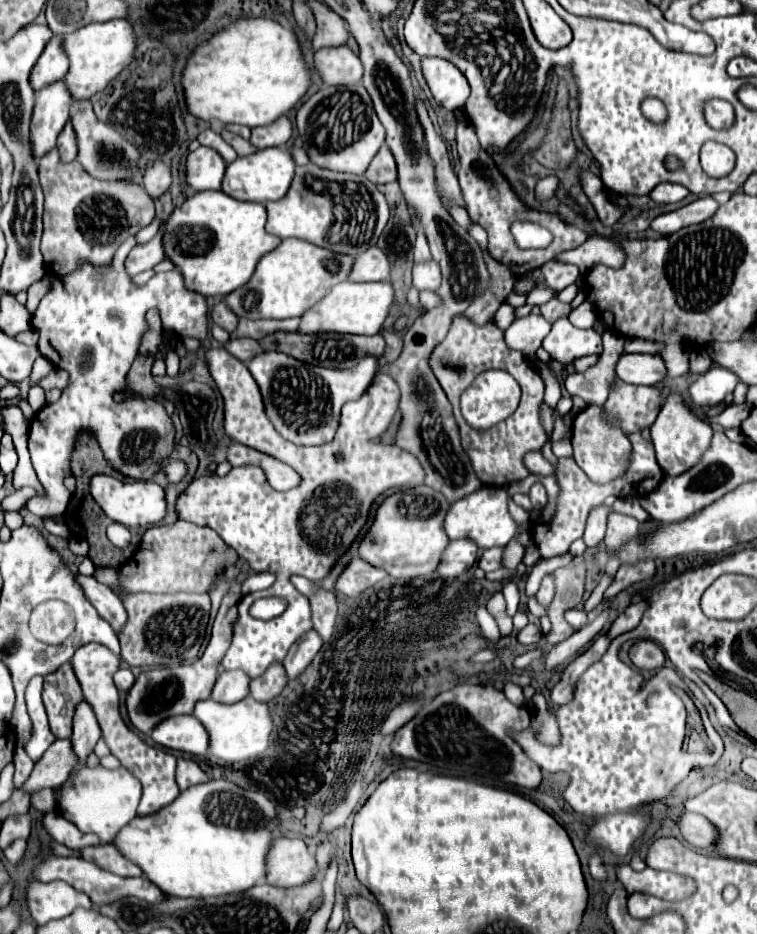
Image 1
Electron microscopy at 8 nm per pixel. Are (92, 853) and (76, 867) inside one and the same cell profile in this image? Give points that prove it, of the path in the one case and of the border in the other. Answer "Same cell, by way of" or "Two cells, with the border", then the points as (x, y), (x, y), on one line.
Two cells, with the border (81, 857), (118, 876), (145, 877)

